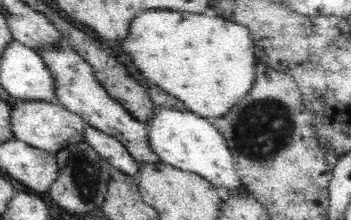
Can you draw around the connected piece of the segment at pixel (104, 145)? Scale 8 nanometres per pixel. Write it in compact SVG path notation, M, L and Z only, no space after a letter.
M89 124L84 129L84 141L91 145L102 159L128 175L137 176L140 164L115 137L94 129Z

